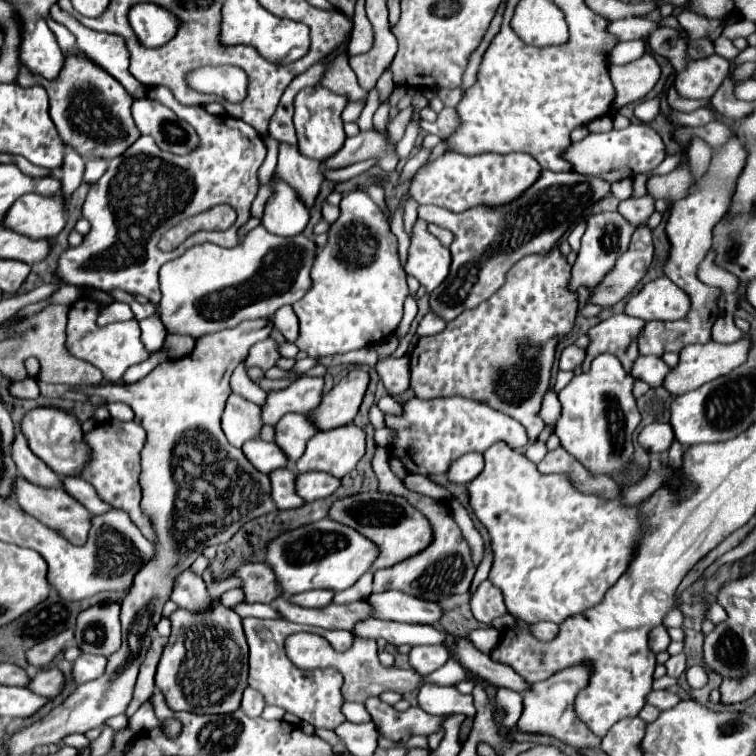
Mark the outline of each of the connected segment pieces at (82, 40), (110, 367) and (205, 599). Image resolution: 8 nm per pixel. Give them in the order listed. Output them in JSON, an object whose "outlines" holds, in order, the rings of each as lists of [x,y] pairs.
{"outlines":[[[[59,5],[51,7],[51,17],[63,25],[67,25],[77,35],[77,45],[81,53],[105,69],[109,75],[113,75],[133,97],[141,99],[147,95],[147,87],[133,81],[133,75],[129,71],[129,51],[121,37],[109,35],[109,33],[95,33],[91,29],[85,29],[79,25],[71,15],[63,13]]],[[[79,299],[71,305],[69,315],[67,315],[67,341],[65,349],[97,369],[103,371],[107,381],[121,381],[123,373],[141,361],[149,357],[147,349],[141,343],[141,329],[138,321],[129,321],[129,323],[115,323],[115,325],[105,325],[97,327],[97,315],[101,313],[101,303],[93,299]]],[[[185,569],[173,583],[171,601],[175,601],[179,607],[189,611],[199,611],[209,605],[209,591],[201,575],[193,573],[191,569]]]]}

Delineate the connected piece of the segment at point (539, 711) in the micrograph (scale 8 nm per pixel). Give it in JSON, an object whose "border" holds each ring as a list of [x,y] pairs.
{"border":[[[567,667],[565,671],[559,671],[557,675],[549,677],[547,681],[533,683],[531,691],[523,695],[523,713],[517,723],[517,731],[521,733],[531,733],[531,735],[549,735],[555,737],[557,741],[571,745],[571,747],[581,747],[581,749],[593,749],[601,745],[601,737],[593,735],[585,723],[579,723],[577,713],[573,711],[575,695],[587,685],[589,681],[589,667]]]}

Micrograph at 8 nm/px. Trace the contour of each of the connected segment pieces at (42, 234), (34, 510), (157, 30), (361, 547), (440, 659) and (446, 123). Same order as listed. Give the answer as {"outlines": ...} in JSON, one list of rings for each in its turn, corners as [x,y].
{"outlines":[[[[29,193],[13,203],[3,225],[31,239],[53,239],[67,223],[65,205],[61,193],[51,197]]],[[[17,477],[17,503],[21,509],[33,517],[37,517],[41,523],[55,527],[61,531],[73,545],[83,545],[87,541],[87,531],[89,531],[89,511],[81,507],[81,503],[73,501],[71,495],[67,495],[63,489],[45,489],[29,483],[23,477]]],[[[139,3],[128,14],[131,27],[145,47],[161,47],[175,37],[179,19],[167,9],[153,3]]],[[[327,517],[273,539],[267,547],[265,563],[273,567],[285,597],[291,597],[311,589],[345,591],[355,585],[363,573],[371,571],[375,559],[377,545],[371,539],[365,539],[365,535],[353,531],[353,527],[345,527]]],[[[427,645],[427,647],[413,647],[409,651],[409,665],[419,675],[429,675],[437,667],[445,665],[445,645]]],[[[445,107],[437,121],[429,123],[429,121],[419,121],[419,127],[425,129],[427,133],[435,133],[439,135],[441,139],[449,139],[449,135],[453,133],[453,129],[457,129],[457,123],[459,123],[459,115],[457,115],[457,109],[455,107]]]]}

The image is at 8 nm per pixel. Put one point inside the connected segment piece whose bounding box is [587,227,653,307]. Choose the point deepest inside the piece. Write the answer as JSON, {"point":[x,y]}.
{"point":[631,267]}

